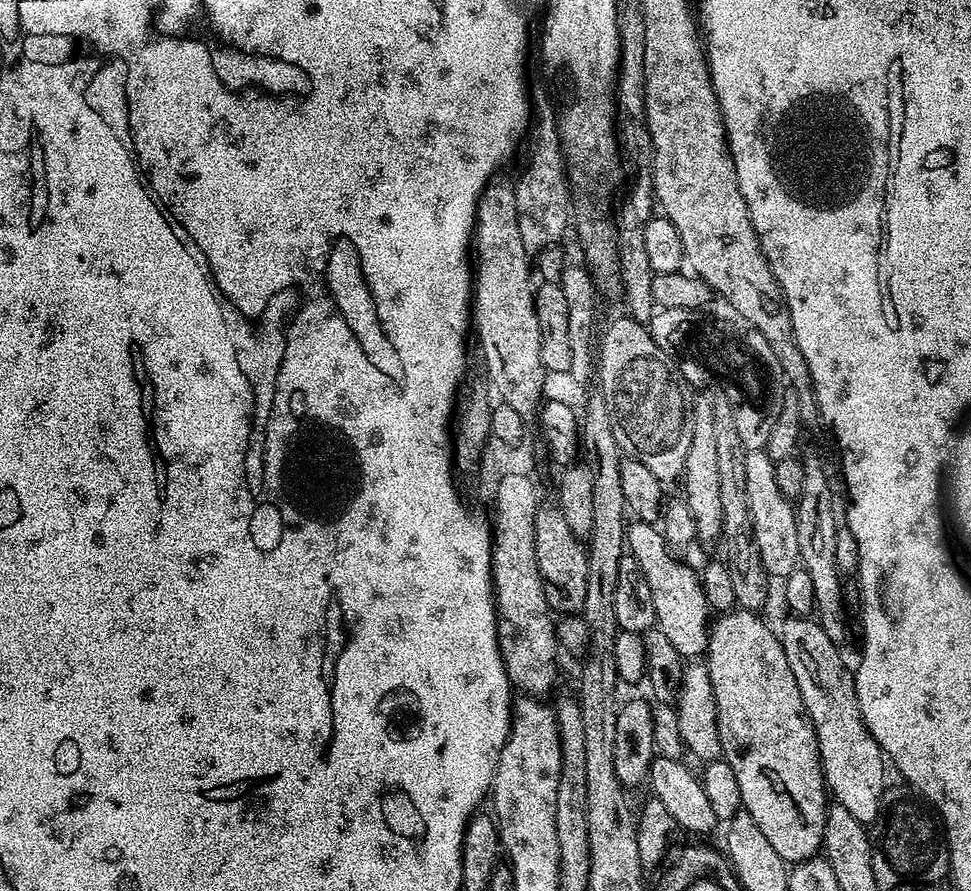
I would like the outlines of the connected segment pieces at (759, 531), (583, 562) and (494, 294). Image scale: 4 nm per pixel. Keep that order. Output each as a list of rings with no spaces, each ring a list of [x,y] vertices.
[[[754,450],[746,454],[746,496],[750,498],[750,518],[754,538],[758,546],[758,554],[762,558],[762,566],[767,570],[769,577],[787,578],[800,564],[800,551],[798,550],[798,522],[793,501],[786,499],[782,490],[778,490],[778,482],[774,479],[776,461],[771,460],[765,450]]]
[[[541,506],[536,509],[534,518],[534,546],[538,558],[538,570],[544,579],[546,602],[549,609],[556,614],[583,613],[586,602],[586,574],[588,573],[588,553],[581,537],[566,526],[559,507]]]
[[[493,178],[482,190],[476,207],[476,226],[471,247],[474,249],[474,275],[472,278],[472,303],[470,320],[474,325],[474,336],[480,339],[480,352],[484,355],[484,372],[492,383],[491,391],[497,392],[498,400],[512,406],[525,422],[535,421],[540,415],[545,399],[544,376],[546,369],[542,362],[542,334],[538,330],[536,293],[534,291],[534,268],[526,246],[522,246],[522,234],[518,234],[518,210],[516,189],[513,181]]]

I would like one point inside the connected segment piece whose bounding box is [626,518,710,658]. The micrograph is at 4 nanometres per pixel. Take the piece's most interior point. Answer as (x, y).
(680, 606)

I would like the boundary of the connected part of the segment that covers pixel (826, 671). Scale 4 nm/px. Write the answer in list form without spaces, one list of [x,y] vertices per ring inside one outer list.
[[[789,615],[787,619],[778,628],[780,645],[786,654],[786,662],[790,662],[790,670],[794,670],[794,682],[798,682],[798,690],[802,690],[802,702],[816,731],[825,785],[831,799],[846,806],[860,824],[875,825],[886,796],[886,757],[860,713],[855,675],[844,669],[841,649],[829,638],[826,630],[822,630],[820,623],[803,616]]]

